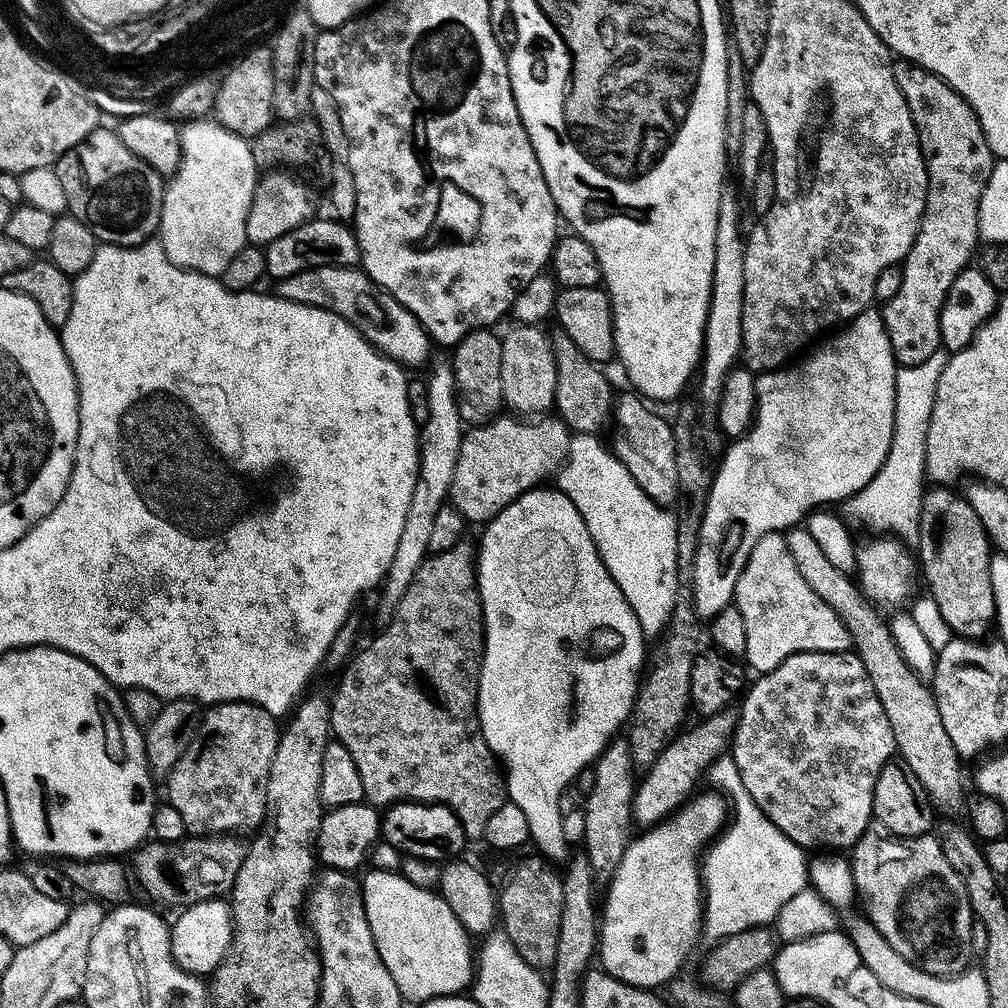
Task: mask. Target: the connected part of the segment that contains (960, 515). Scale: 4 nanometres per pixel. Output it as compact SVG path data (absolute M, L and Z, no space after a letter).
M934 486L924 493L916 543L920 574L943 622L953 635L963 639L983 639L995 619L993 586L990 583L992 543L981 519L968 500L948 486Z

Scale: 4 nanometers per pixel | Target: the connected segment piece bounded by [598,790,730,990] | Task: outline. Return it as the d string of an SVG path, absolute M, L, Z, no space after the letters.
M707 790L700 797L689 799L679 811L655 827L641 831L629 844L626 854L608 888L608 901L602 904L598 960L604 971L615 980L649 990L667 985L688 960L692 947L702 936L702 868L696 848L716 839L730 816L730 808L723 795Z

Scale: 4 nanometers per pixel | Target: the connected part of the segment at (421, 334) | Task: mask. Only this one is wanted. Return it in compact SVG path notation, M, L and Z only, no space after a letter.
M333 264L314 266L298 274L281 276L275 284L275 295L284 300L338 314L338 318L350 322L350 326L357 328L383 356L389 356L405 369L411 370L419 364L429 363L428 355L434 349L434 341L428 331L421 326L418 318L414 318L414 314L410 314L410 310L406 310L406 306L402 306L402 302L398 302L386 290L382 290L382 286L374 283L364 273L363 267Z

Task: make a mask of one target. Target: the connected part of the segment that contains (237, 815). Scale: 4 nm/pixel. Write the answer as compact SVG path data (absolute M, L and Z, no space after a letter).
M223 700L201 715L200 728L186 754L166 777L167 803L182 814L191 835L252 834L259 829L266 814L270 762L280 734L277 717L245 700Z

